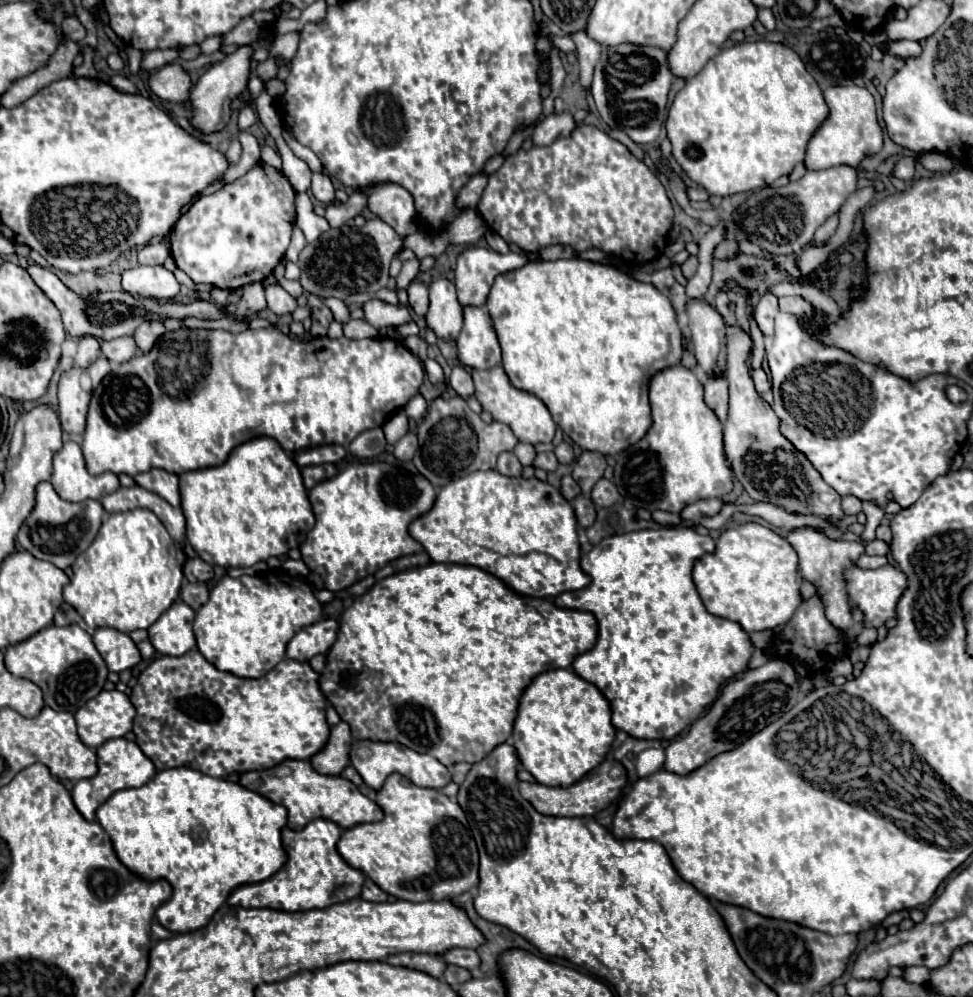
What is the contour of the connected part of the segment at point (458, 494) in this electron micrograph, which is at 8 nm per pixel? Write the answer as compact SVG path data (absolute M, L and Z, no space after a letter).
M494 469L474 471L444 485L438 491L432 509L416 517L408 531L434 563L480 567L524 597L556 597L566 591L578 591L590 583L590 577L580 569L580 545L572 505L564 501L556 487L536 477L504 477Z

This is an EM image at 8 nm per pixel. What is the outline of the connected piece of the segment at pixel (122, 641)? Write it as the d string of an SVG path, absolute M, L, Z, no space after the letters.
M96 629L92 633L92 639L108 669L114 673L130 669L140 661L136 643L118 629Z

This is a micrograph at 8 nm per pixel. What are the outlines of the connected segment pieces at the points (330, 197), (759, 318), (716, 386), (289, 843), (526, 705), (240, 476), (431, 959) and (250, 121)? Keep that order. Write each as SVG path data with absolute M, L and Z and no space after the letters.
M314 173L312 175L312 193L322 203L334 201L334 185L326 173Z
M766 291L756 303L756 323L762 333L774 335L774 317L778 313L778 297Z
M708 377L704 383L706 405L716 413L720 423L726 423L726 401L728 401L728 383L724 377Z
M312 819L302 831L292 831L292 829L282 829L282 845L284 851L288 855L286 863L282 865L282 869L272 875L270 879L262 881L262 883L254 883L254 885L244 885L240 889L236 889L230 897L228 897L228 905L240 905L240 907L268 907L268 909L280 909L280 911L310 911L310 909L326 909L328 905L334 903L344 903L350 899L360 897L362 893L362 883L364 883L364 875L350 867L340 853L336 851L336 843L340 839L340 827L334 821L328 819Z
M552 669L536 675L524 689L514 721L514 749L524 769L542 785L568 787L580 781L608 753L616 729L602 693L570 669Z
M270 437L238 445L222 467L180 473L186 539L198 557L218 567L250 567L296 547L314 527L298 465Z
M398 953L398 955L390 955L388 957L390 965L402 965L408 969L416 969L422 973L428 973L436 979L440 979L446 971L446 963L430 953Z
M250 107L240 109L240 117L238 117L238 127L240 127L240 129L252 127L256 121L258 121L258 119L256 119L256 115L254 115L254 111L252 111Z

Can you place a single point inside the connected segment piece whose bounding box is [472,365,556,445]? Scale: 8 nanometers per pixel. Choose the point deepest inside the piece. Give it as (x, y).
(526, 415)

